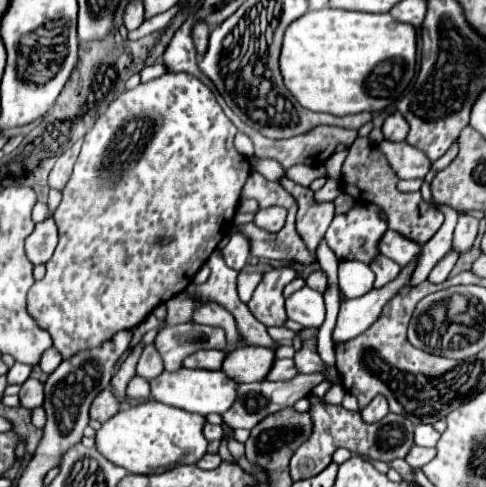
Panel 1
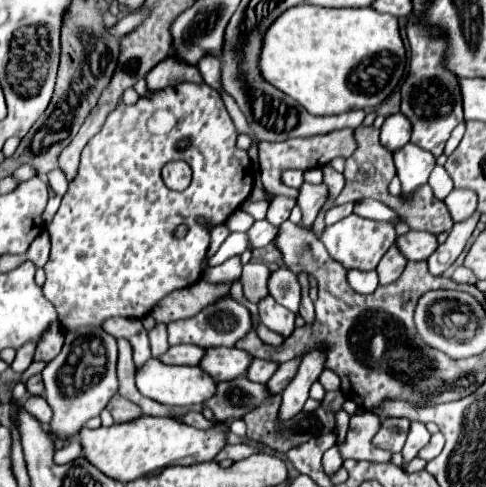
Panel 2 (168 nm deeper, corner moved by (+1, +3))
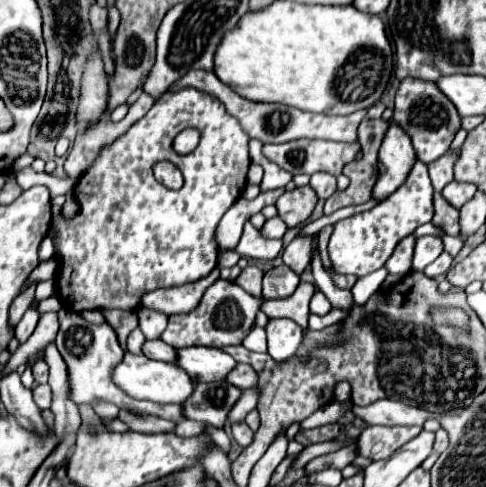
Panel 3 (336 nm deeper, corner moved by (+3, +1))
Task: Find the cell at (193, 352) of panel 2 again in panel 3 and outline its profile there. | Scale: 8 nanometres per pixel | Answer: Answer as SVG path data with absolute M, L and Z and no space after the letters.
M160 339L158 341L144 341L142 345L142 353L150 359L156 359L156 361L168 361L168 363L176 363L176 349L162 343Z

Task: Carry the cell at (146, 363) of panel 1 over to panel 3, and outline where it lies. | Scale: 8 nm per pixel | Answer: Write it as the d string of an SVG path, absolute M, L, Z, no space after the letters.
M140 305L136 309L138 313L138 327L142 329L146 339L158 339L162 335L162 331L166 329L168 317L164 313L154 313L154 309L146 309L144 305Z

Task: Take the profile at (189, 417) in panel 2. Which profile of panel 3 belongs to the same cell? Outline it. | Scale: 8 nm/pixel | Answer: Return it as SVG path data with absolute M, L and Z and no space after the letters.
M60 309L58 317L60 317L60 331L56 337L56 345L68 365L74 403L94 403L94 401L102 399L102 401L116 403L120 409L126 409L126 411L138 413L138 415L158 415L158 417L164 417L174 423L180 423L184 419L180 413L180 405L158 405L154 401L132 399L110 381L110 373L112 373L114 365L118 365L118 361L122 361L122 357L124 357L124 349L120 347L118 337L114 333L114 329L110 327L110 323L94 325L94 323L88 323L86 319L82 319L80 315L70 313L68 309Z

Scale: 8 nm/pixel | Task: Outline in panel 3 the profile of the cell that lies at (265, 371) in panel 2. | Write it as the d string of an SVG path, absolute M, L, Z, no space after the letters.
M236 363L234 369L228 373L226 377L228 383L232 383L234 387L238 389L250 389L250 387L256 387L256 381L258 381L258 373L254 373L254 369L246 363Z

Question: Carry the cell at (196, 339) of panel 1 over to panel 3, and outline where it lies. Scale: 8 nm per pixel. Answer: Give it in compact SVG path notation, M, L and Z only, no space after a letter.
M218 279L214 285L210 285L210 289L206 289L194 313L180 313L168 317L168 327L162 333L162 341L174 345L176 349L192 347L192 345L218 347L218 349L228 345L240 345L256 325L256 313L260 311L262 301L264 301L262 297L260 299L252 297L242 287L234 285L234 281Z

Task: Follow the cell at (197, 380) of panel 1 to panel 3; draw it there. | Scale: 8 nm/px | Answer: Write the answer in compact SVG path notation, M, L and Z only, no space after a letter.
M126 351L124 359L116 365L116 369L112 369L112 381L130 397L148 399L156 403L184 403L194 391L192 379L178 365L154 361L144 355L132 355L130 351Z

